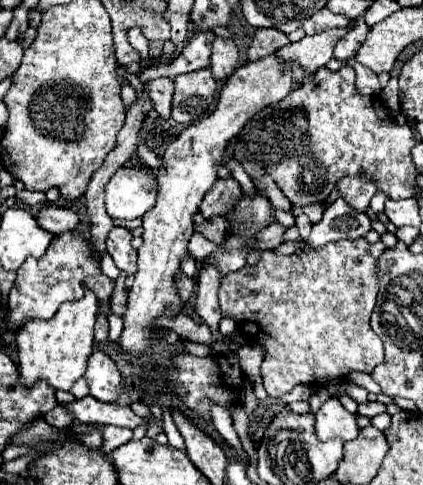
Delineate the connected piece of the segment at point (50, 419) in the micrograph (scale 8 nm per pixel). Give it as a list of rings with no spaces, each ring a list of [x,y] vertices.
[[[56,406],[54,410],[50,410],[50,412],[44,416],[44,420],[46,420],[50,426],[54,426],[54,428],[66,428],[66,426],[72,424],[72,418],[64,414],[64,408],[62,408],[62,406]]]

